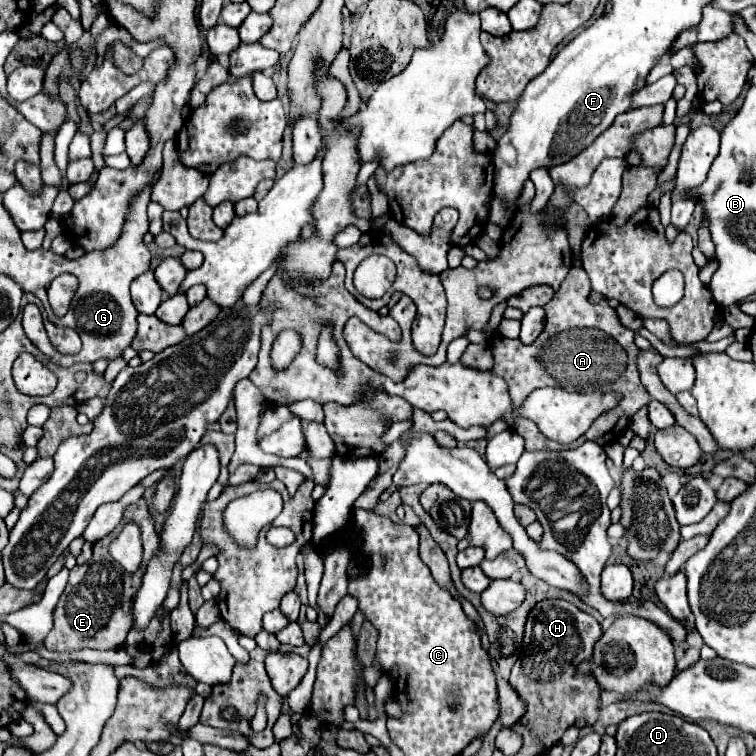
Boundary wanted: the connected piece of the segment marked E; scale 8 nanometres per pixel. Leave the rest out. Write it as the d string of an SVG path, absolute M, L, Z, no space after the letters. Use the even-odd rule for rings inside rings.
M140 498L138 502L126 506L122 522L108 536L104 536L102 540L94 544L92 560L82 566L74 566L70 570L68 584L52 614L54 628L46 636L46 648L58 650L58 652L72 652L72 650L82 650L82 648L114 650L122 646L126 640L126 634L130 632L130 624L132 624L132 596L136 594L136 588L140 586L140 576L144 574L152 558L152 552L156 552L156 544L158 544L158 534L154 528L154 518L148 510L148 502ZM126 520L136 520L141 532L143 559L134 574L124 572L124 568L120 568L120 564L116 564L112 556L108 554L108 544L118 536Z

